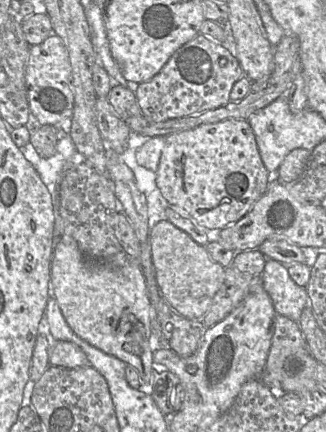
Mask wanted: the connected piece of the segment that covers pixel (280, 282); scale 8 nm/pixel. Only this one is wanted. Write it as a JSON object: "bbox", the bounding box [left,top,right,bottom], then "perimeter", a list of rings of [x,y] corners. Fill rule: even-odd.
{"bbox":[261,258,309,322],"perimeter":[[[266,258],[261,280],[264,290],[272,301],[276,314],[298,322],[303,309],[309,306],[309,296],[305,287],[298,286],[291,279],[287,266],[276,260]]]}

